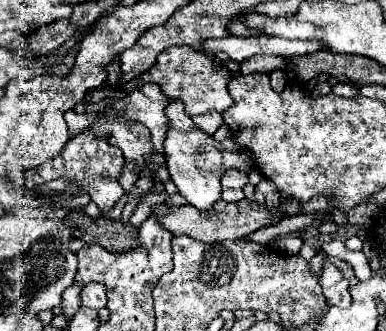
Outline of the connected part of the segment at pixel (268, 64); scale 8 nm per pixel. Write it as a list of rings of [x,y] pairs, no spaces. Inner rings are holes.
[[[251,57],[241,63],[241,73],[253,73],[253,71],[271,73],[275,69],[283,69],[285,65],[287,65],[287,59],[283,57]]]

